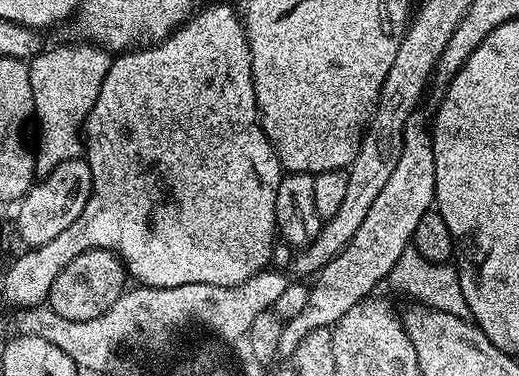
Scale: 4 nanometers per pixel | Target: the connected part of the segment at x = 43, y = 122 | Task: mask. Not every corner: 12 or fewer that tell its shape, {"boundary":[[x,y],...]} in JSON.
{"boundary":[[86,41],[29,63],[35,173],[84,154],[112,52]]}

